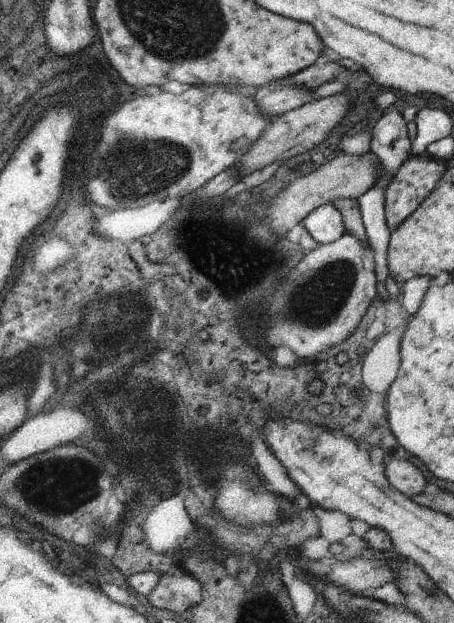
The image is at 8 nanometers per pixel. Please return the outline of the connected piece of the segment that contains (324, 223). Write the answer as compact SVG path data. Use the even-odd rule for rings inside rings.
M329 202L311 211L303 219L303 225L306 229L305 245L310 242L333 243L347 233L341 212Z

